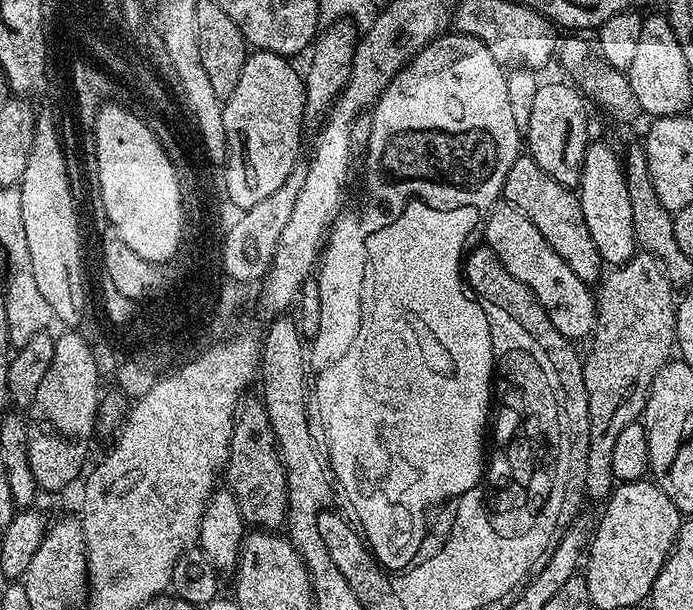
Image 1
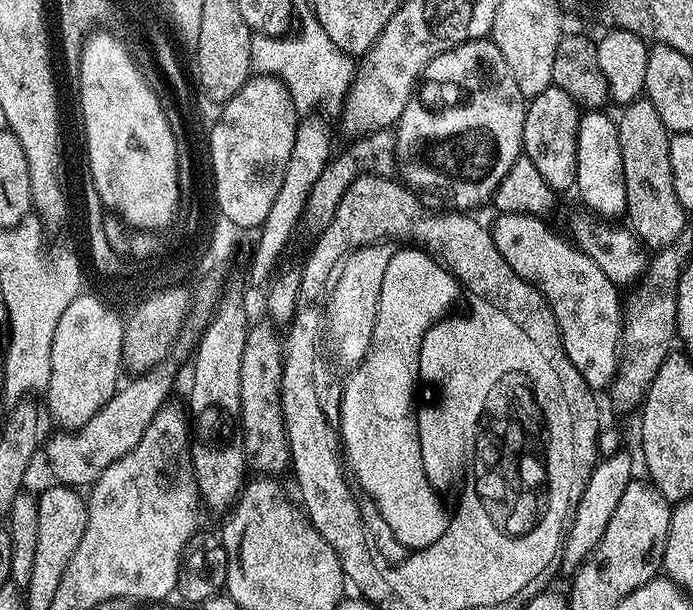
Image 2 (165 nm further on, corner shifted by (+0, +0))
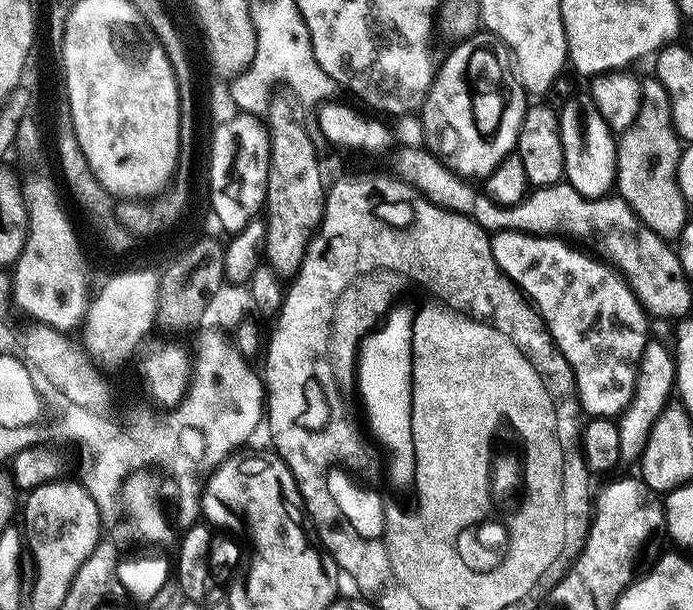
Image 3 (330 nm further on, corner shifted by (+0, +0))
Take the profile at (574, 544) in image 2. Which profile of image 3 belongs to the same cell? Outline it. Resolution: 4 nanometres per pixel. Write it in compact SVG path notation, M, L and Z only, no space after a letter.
M656 338L649 339L636 370L636 390L632 395L632 401L628 404L626 411L620 413L618 417L620 426L618 439L622 445L621 461L639 461L646 448L646 442L650 438L650 430L656 419L662 414L662 410L668 407L673 399L675 387L676 357L673 349L669 345L667 348L662 341L656 340Z

